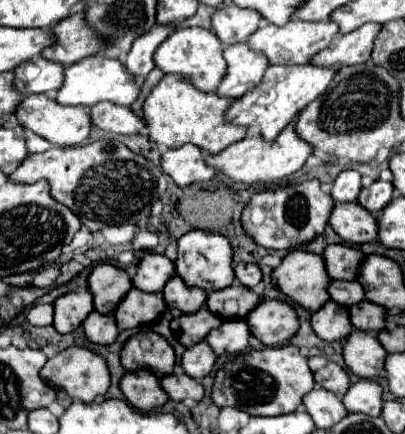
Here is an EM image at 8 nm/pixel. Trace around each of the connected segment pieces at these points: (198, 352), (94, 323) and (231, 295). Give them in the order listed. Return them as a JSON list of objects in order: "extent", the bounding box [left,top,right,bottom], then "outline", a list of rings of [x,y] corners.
[{"extent":[181,342,215,382],"outline":[[[197,342],[197,346],[187,348],[181,358],[181,366],[185,374],[195,378],[197,382],[213,370],[213,364],[215,364],[215,354],[205,342]]]},{"extent":[81,310,117,344],"outline":[[[95,310],[85,318],[85,322],[81,324],[85,336],[93,342],[93,344],[111,344],[117,338],[117,324],[113,314],[97,314]]]},{"extent":[207,286,259,320],"outline":[[[229,286],[207,296],[207,308],[221,316],[223,320],[231,318],[245,318],[247,312],[259,302],[259,296],[245,286]]]}]

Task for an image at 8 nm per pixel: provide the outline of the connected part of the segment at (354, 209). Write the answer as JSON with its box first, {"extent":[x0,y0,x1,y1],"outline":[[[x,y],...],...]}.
{"extent":[329,202,377,244],"outline":[[[337,202],[331,212],[329,224],[349,244],[365,244],[377,238],[375,216],[357,202]]]}

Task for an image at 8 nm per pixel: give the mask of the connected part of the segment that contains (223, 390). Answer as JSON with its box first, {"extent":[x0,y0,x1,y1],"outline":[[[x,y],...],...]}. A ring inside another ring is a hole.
{"extent":[211,346,315,416],"outline":[[[275,346],[241,354],[217,370],[211,390],[211,400],[219,408],[241,408],[249,416],[281,416],[295,412],[301,398],[315,386],[307,358],[299,354],[297,346]]]}

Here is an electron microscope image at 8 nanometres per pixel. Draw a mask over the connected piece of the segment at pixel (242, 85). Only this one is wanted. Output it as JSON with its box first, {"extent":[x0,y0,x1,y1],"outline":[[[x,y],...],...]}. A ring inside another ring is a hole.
{"extent":[217,42,269,98],"outline":[[[245,42],[227,46],[223,56],[229,68],[221,86],[217,88],[219,96],[239,98],[241,94],[253,90],[269,68],[269,60],[263,58],[263,54],[255,54],[255,50],[249,50],[249,44]]]}

